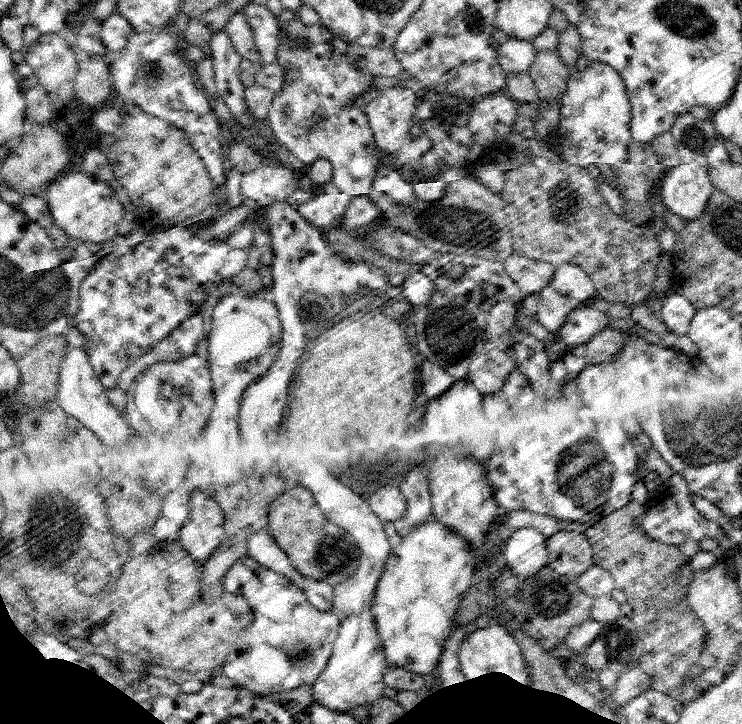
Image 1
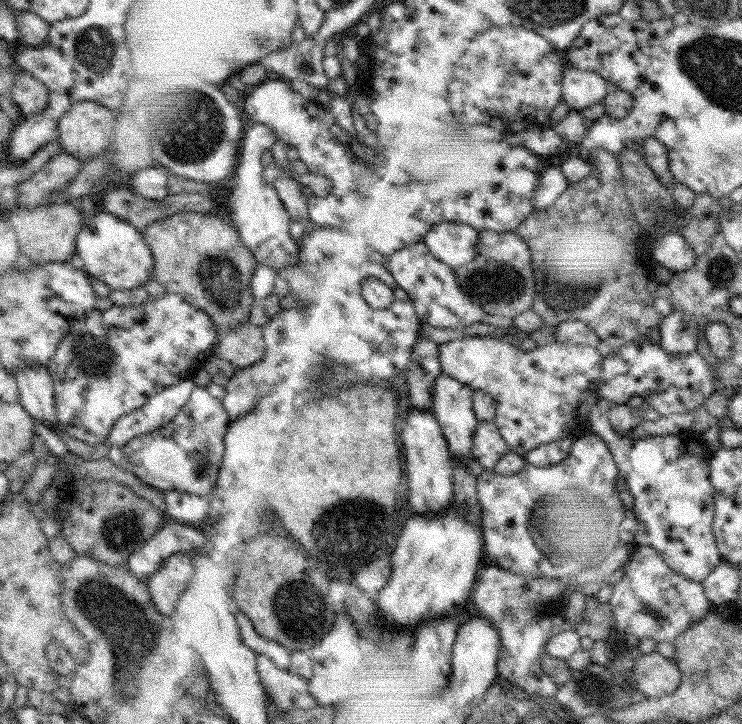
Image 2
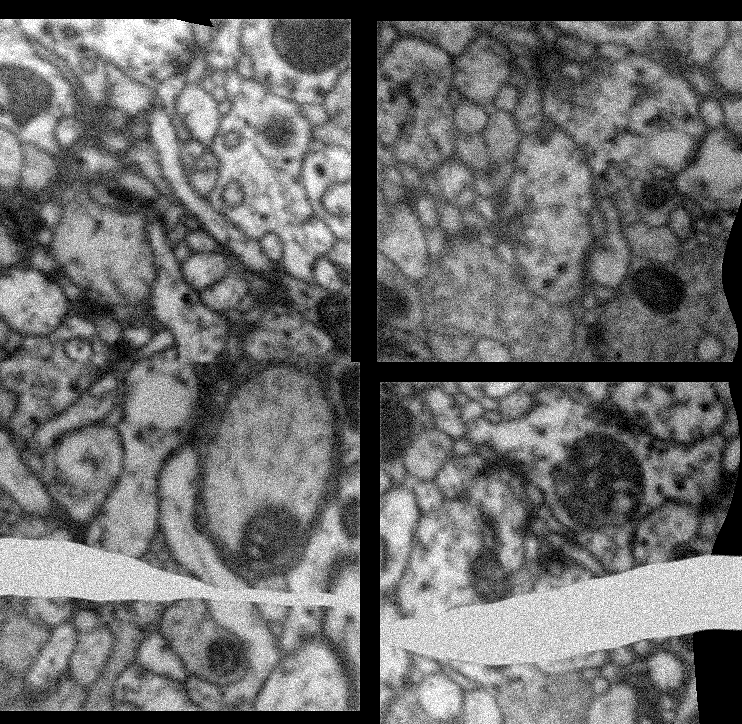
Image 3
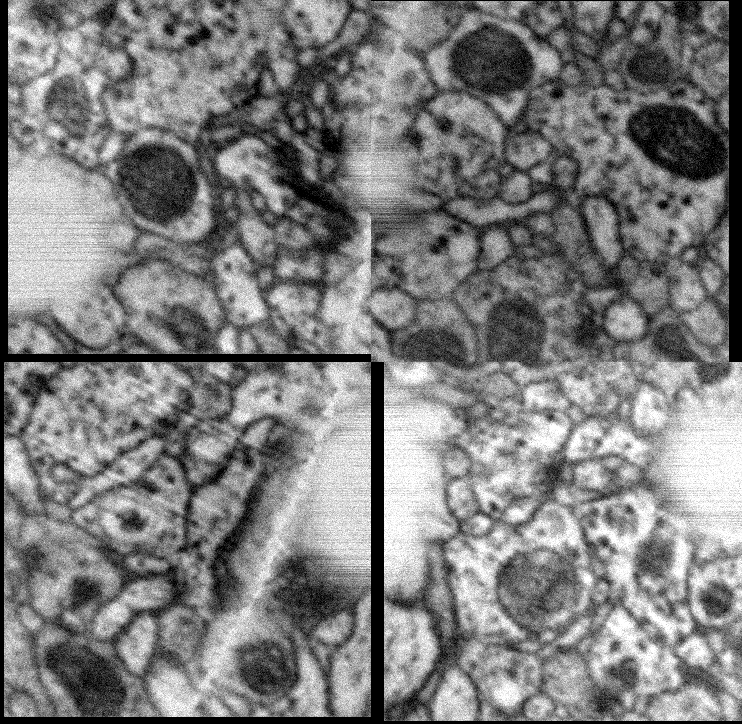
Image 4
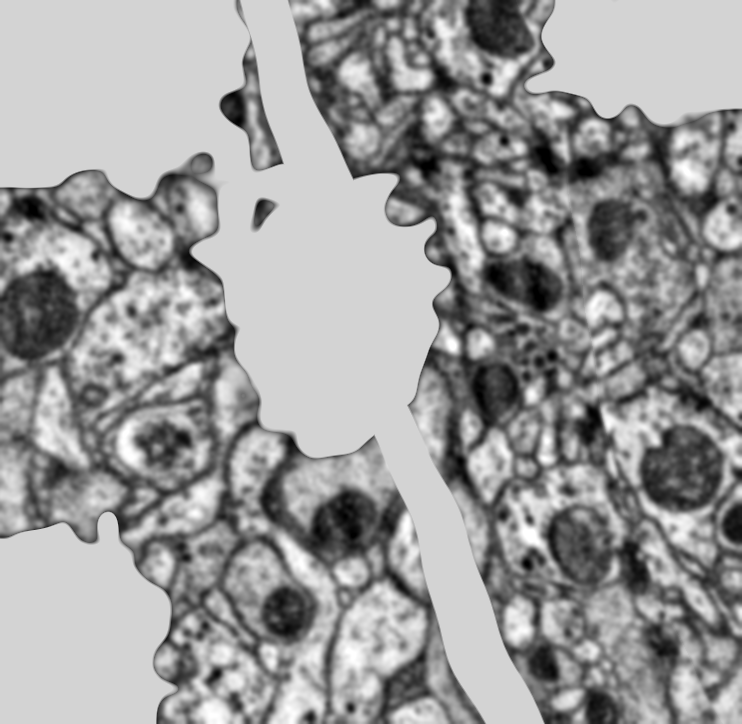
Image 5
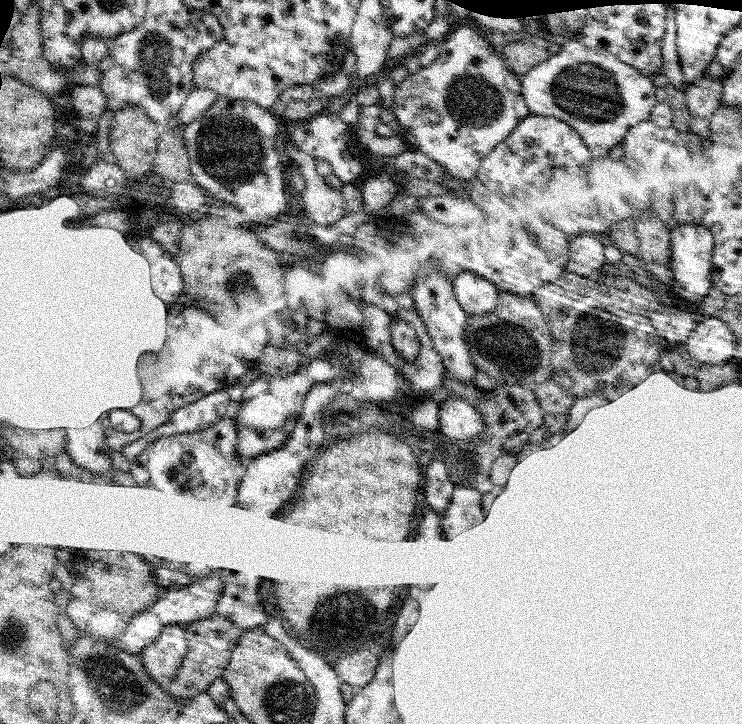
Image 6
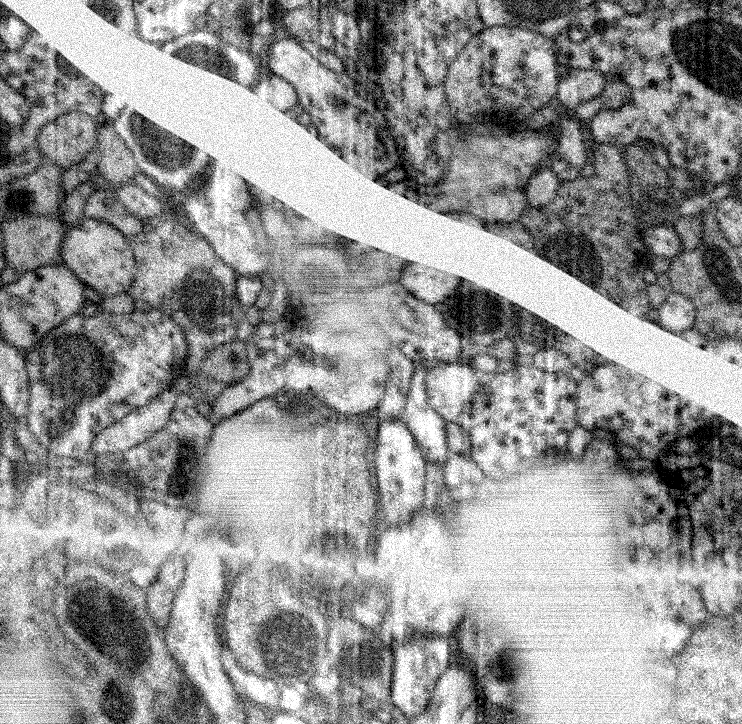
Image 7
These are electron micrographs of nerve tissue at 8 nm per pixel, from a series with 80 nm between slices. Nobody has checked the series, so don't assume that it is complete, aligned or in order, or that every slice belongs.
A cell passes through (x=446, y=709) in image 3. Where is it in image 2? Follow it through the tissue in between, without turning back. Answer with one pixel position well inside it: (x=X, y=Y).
(x=475, y=661)

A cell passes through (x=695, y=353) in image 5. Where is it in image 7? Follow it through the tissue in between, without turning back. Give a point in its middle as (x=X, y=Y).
(x=678, y=313)

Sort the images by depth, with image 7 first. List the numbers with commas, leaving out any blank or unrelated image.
7, 2, 4, 6, 5, 1, 3

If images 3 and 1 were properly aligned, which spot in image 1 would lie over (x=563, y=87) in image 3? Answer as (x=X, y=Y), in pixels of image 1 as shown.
(x=607, y=18)

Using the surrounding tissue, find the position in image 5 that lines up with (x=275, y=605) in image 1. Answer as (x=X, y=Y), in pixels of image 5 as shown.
(x=220, y=657)

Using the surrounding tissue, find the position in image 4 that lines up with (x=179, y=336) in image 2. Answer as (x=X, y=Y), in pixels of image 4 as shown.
(x=145, y=392)

